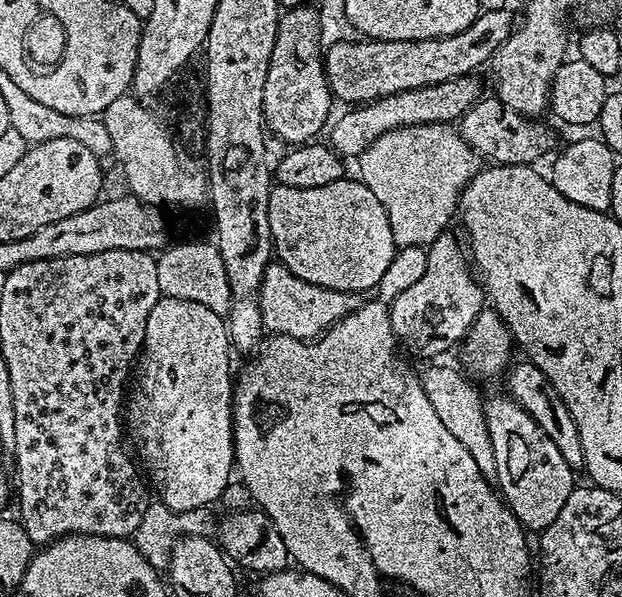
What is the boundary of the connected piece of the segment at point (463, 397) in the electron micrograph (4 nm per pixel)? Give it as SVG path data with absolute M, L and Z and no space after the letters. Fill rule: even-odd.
M444 362L429 363L432 365L425 372L419 373L422 386L426 390L426 398L430 398L430 406L434 406L434 414L438 414L439 420L446 425L446 430L450 430L450 434L454 434L454 438L458 438L458 442L466 446L478 470L482 470L487 480L495 481L498 462L494 459L494 442L490 442L490 430L486 426L485 397L480 397L475 386L471 384L473 381L459 367L451 368L448 364L440 363Z

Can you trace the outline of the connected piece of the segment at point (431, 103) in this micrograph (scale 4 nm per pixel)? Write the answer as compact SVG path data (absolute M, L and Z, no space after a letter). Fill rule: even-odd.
M473 74L454 78L450 82L438 82L438 86L422 87L409 92L399 92L393 96L381 96L369 104L352 106L345 116L337 115L331 121L332 139L330 145L338 156L358 158L382 134L395 128L413 128L415 124L452 124L459 121L481 99L479 75Z

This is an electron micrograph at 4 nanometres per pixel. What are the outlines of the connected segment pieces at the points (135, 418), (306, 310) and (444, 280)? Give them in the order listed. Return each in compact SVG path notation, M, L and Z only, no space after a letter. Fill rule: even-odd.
M161 296L158 303L154 306L154 310L150 310L150 318L146 318L146 338L144 339L144 346L143 349L138 357L138 367L135 369L134 372L134 383L131 385L130 391L127 393L126 396L126 432L127 435L130 437L132 435L132 440L136 443L136 452L135 455L138 457L140 455L139 463L142 465L144 463L143 471L146 473L148 471L147 479L150 481L152 479L151 487L154 489L156 487L156 492L158 495L159 503L162 503L167 506L167 508L172 512L195 512L197 510L204 510L207 509L209 506L208 504L212 504L215 502L216 499L219 498L220 495L223 494L224 491L228 488L228 479L231 476L234 476L234 461L236 458L236 447L234 446L234 438L232 437L232 390L234 387L234 368L232 372L232 356L234 357L234 349L229 341L228 338L228 325L226 323L225 317L219 316L218 314L214 314L214 310L206 310L206 306L198 306L198 302L190 302L189 300L183 300L182 298L170 298L169 296Z
M279 262L269 264L260 287L260 313L265 329L277 336L289 336L299 340L314 340L323 336L342 318L358 310L361 303L361 293L314 286L298 278L298 274L290 274L290 270L286 270L286 266Z
M451 231L442 233L434 243L427 245L427 250L426 274L391 300L390 311L394 334L403 347L405 344L416 356L440 358L452 347L453 351L472 329L472 323L486 307L486 293L477 277L476 280L472 277L469 257L461 241L459 244L451 236Z

